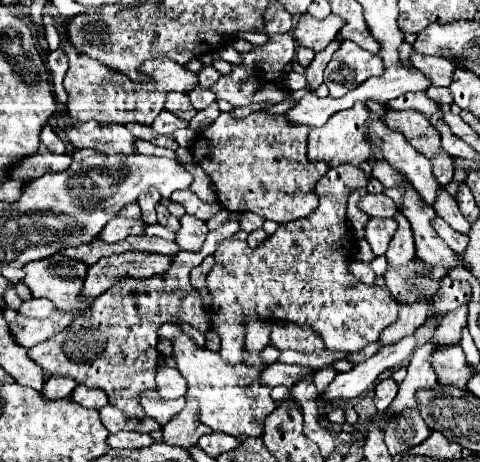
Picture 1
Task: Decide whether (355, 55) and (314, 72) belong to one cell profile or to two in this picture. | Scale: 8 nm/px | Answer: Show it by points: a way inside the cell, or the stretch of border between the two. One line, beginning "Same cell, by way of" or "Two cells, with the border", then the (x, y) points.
Two cells, with the border (324, 85), (325, 68), (327, 67), (327, 64), (331, 61), (331, 58), (333, 57), (335, 50), (339, 49), (341, 40)

